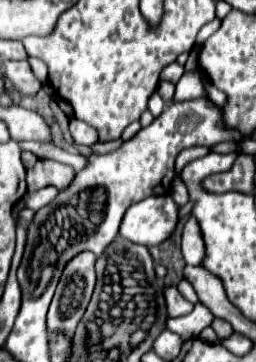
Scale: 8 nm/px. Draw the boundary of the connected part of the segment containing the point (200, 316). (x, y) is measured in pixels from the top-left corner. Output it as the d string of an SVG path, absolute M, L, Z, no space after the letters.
M196 302L194 310L188 314L188 316L180 316L180 318L168 318L168 330L176 332L182 340L192 340L192 338L198 338L198 334L210 326L210 322L214 320L212 312Z

